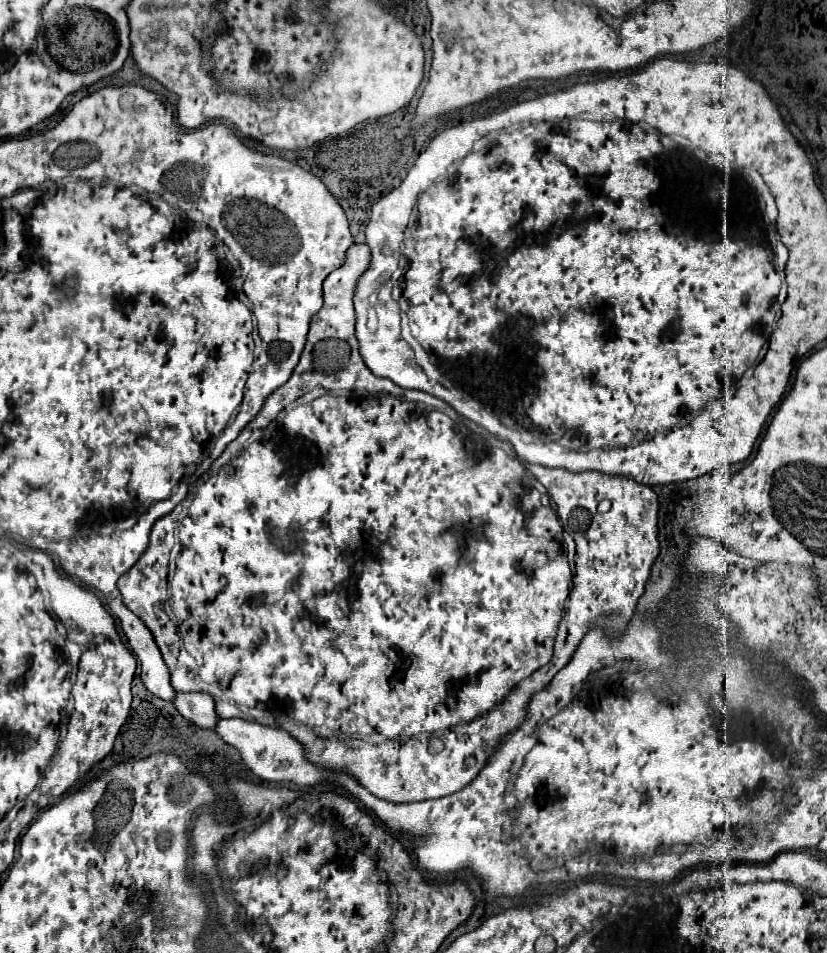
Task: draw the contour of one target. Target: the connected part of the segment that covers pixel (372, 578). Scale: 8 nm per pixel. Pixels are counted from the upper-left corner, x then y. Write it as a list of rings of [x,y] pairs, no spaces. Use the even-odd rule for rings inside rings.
[[[354,244],[354,246],[352,246],[352,248],[348,248],[348,256],[346,256],[346,258],[344,258],[344,264],[342,264],[342,266],[340,266],[340,268],[336,268],[336,270],[334,270],[334,272],[330,272],[330,274],[328,274],[328,278],[326,278],[326,280],[324,280],[324,306],[322,306],[322,310],[320,310],[320,312],[318,312],[318,314],[316,314],[316,316],[314,316],[314,318],[312,318],[312,322],[310,322],[310,332],[308,332],[308,342],[306,342],[306,348],[304,348],[304,352],[302,352],[302,356],[300,356],[300,362],[298,362],[298,366],[296,366],[296,368],[294,368],[294,372],[292,372],[292,376],[290,376],[290,380],[288,380],[288,382],[286,382],[286,384],[284,384],[284,386],[280,386],[280,388],[278,388],[278,390],[276,390],[276,392],[272,392],[272,396],[268,396],[268,400],[266,400],[266,402],[264,402],[264,406],[262,406],[262,410],[260,410],[260,414],[258,414],[258,416],[256,416],[256,420],[252,420],[252,430],[256,430],[256,428],[258,428],[258,430],[260,430],[260,432],[240,432],[240,436],[238,436],[238,438],[236,438],[236,440],[234,440],[234,442],[232,442],[232,444],[230,444],[230,446],[228,446],[228,448],[226,448],[226,450],[224,450],[224,452],[222,452],[222,456],[220,456],[220,458],[218,458],[218,460],[216,460],[216,462],[214,462],[214,464],[212,464],[212,468],[210,468],[210,472],[206,472],[206,474],[204,474],[204,476],[210,476],[210,478],[208,478],[208,480],[204,480],[204,484],[202,484],[202,478],[198,478],[198,482],[196,482],[196,484],[194,484],[194,486],[191,486],[191,487],[190,487],[190,491],[189,491],[189,494],[188,494],[188,496],[187,496],[187,497],[186,497],[186,499],[185,499],[185,500],[183,500],[183,501],[182,501],[182,502],[181,502],[181,503],[182,503],[182,505],[183,505],[183,508],[180,508],[180,506],[178,506],[178,508],[176,508],[176,510],[174,510],[174,512],[172,512],[172,514],[168,514],[168,516],[164,516],[164,518],[160,518],[160,520],[158,520],[158,526],[156,526],[156,524],[154,524],[154,526],[152,526],[152,532],[150,532],[150,546],[148,546],[148,548],[146,548],[146,552],[144,552],[144,554],[142,554],[142,556],[140,556],[140,560],[138,560],[138,562],[136,562],[136,564],[134,564],[134,568],[132,568],[132,570],[128,570],[128,572],[126,572],[126,574],[124,574],[124,576],[122,576],[122,578],[120,578],[120,580],[118,580],[118,590],[120,590],[120,594],[122,594],[122,602],[124,602],[124,604],[126,604],[126,608],[130,608],[130,610],[132,610],[132,612],[134,612],[134,614],[136,614],[136,616],[138,616],[138,618],[140,618],[140,620],[142,620],[142,622],[144,622],[144,618],[146,618],[146,616],[154,616],[154,620],[160,620],[160,626],[158,626],[158,628],[164,628],[164,626],[166,626],[166,630],[164,630],[164,632],[176,632],[176,634],[178,634],[178,636],[176,636],[176,644],[178,644],[178,639],[180,639],[180,640],[179,640],[179,642],[180,642],[180,649],[179,649],[179,655],[178,655],[178,659],[177,659],[177,666],[178,666],[178,668],[182,668],[182,675],[185,675],[185,676],[192,676],[192,674],[194,674],[194,676],[196,676],[196,680],[198,680],[198,684],[196,684],[196,688],[192,688],[192,692],[204,692],[204,693],[207,693],[207,694],[210,694],[210,695],[212,695],[212,696],[213,696],[213,697],[214,697],[214,698],[213,698],[213,699],[214,699],[214,701],[215,701],[215,705],[216,705],[216,706],[215,706],[215,709],[216,709],[216,714],[218,714],[218,716],[220,716],[220,718],[242,718],[242,719],[245,719],[245,720],[252,720],[252,721],[254,721],[254,722],[262,722],[262,725],[266,725],[266,726],[278,726],[278,728],[284,728],[284,730],[288,730],[288,732],[290,732],[290,734],[292,734],[292,736],[294,736],[294,738],[296,738],[296,740],[298,740],[298,742],[300,742],[300,744],[302,744],[302,746],[304,746],[304,754],[306,754],[306,758],[308,758],[308,760],[310,760],[310,762],[312,762],[312,764],[316,764],[316,766],[320,766],[320,768],[330,768],[330,770],[342,770],[342,772],[346,772],[346,774],[350,774],[350,776],[354,776],[354,778],[356,778],[356,780],[358,780],[358,782],[360,782],[360,784],[362,784],[362,786],[364,786],[364,788],[366,788],[366,790],[370,790],[370,792],[372,792],[372,794],[374,794],[374,796],[376,796],[376,788],[388,788],[388,792],[396,792],[396,788],[408,788],[408,792],[448,792],[448,794],[454,794],[454,792],[458,792],[458,790],[462,790],[462,788],[464,788],[464,786],[466,786],[466,784],[470,784],[470,782],[468,782],[468,780],[470,780],[470,772],[476,772],[476,770],[478,770],[478,772],[480,772],[480,770],[482,770],[482,768],[484,768],[484,764],[486,764],[486,760],[488,760],[488,756],[490,756],[490,754],[492,754],[492,752],[494,752],[494,748],[496,748],[496,744],[498,744],[498,740],[500,740],[500,738],[502,738],[502,736],[504,736],[504,734],[508,734],[508,732],[512,732],[512,730],[514,730],[514,728],[516,728],[516,726],[520,726],[520,724],[522,724],[522,720],[524,720],[524,716],[526,716],[526,706],[528,706],[528,702],[530,702],[530,698],[532,698],[532,694],[534,694],[534,692],[538,692],[538,690],[542,690],[542,688],[546,688],[546,684],[548,684],[548,682],[550,682],[550,680],[552,680],[552,678],[554,678],[554,674],[556,674],[556,672],[558,672],[558,670],[560,670],[560,668],[564,668],[564,666],[566,666],[566,664],[568,664],[568,662],[570,662],[570,658],[572,658],[572,654],[574,654],[574,652],[576,652],[576,648],[578,648],[578,644],[580,644],[580,640],[582,640],[582,638],[584,638],[584,634],[586,634],[586,632],[588,632],[588,630],[590,630],[590,628],[592,628],[592,624],[596,624],[596,626],[602,626],[602,628],[604,628],[604,630],[606,630],[606,632],[610,632],[610,634],[612,634],[612,636],[614,636],[614,634],[616,634],[616,632],[620,632],[620,628],[624,628],[624,626],[626,626],[626,624],[628,624],[628,620],[630,620],[630,616],[632,616],[632,614],[634,614],[634,610],[636,610],[636,602],[638,602],[638,598],[640,598],[640,596],[642,596],[642,594],[644,594],[644,584],[646,584],[646,580],[648,580],[648,576],[650,576],[650,568],[652,568],[652,564],[654,564],[654,560],[656,560],[656,556],[658,556],[658,554],[660,554],[660,542],[658,542],[658,526],[656,526],[656,524],[658,524],[658,506],[660,506],[660,504],[658,504],[658,496],[656,496],[656,492],[654,492],[654,490],[652,490],[652,488],[650,488],[650,486],[644,486],[644,484],[638,484],[638,482],[634,482],[634,480],[630,480],[630,478],[614,478],[614,476],[606,476],[606,474],[600,474],[600,472],[570,472],[570,470],[564,470],[564,468],[544,468],[544,466],[534,466],[534,464],[530,464],[530,466],[528,466],[528,470],[530,470],[530,472],[532,472],[532,474],[534,474],[534,476],[536,476],[536,478],[538,478],[538,480],[540,480],[540,482],[542,482],[542,484],[544,484],[544,488],[546,488],[546,490],[548,490],[548,494],[550,494],[550,498],[552,498],[552,500],[554,500],[554,504],[556,504],[556,512],[558,512],[558,518],[560,518],[560,524],[562,524],[562,526],[560,526],[560,524],[558,524],[558,518],[556,518],[556,512],[554,512],[554,510],[552,510],[552,506],[550,506],[550,498],[548,498],[548,494],[540,494],[540,492],[538,492],[538,490],[536,490],[536,488],[532,488],[532,486],[530,486],[530,480],[528,480],[528,474],[526,474],[526,468],[524,468],[524,466],[522,466],[522,462],[520,462],[520,460],[516,460],[516,458],[512,458],[512,456],[508,456],[508,454],[506,454],[506,452],[504,452],[504,450],[502,450],[502,448],[500,448],[500,446],[490,446],[490,442],[486,442],[486,440],[484,440],[484,438],[482,438],[482,436],[476,436],[476,434],[472,434],[472,432],[480,432],[480,430],[474,430],[474,428],[470,428],[470,426],[468,426],[468,424],[466,424],[466,422],[464,422],[464,420],[460,420],[460,418],[456,418],[456,420],[458,420],[458,422],[460,422],[460,424],[462,424],[462,426],[464,426],[464,428],[468,428],[468,432],[464,432],[464,430],[462,430],[462,426],[460,426],[460,424],[458,424],[458,422],[456,422],[456,420],[452,420],[452,418],[450,418],[450,416],[454,416],[454,410],[452,410],[452,408],[450,408],[450,406],[448,406],[448,404],[446,404],[446,402],[442,402],[442,400],[438,400],[438,398],[434,398],[434,396],[430,396],[430,394],[424,394],[424,392],[418,392],[418,390],[404,390],[404,392],[406,392],[406,394],[408,394],[408,392],[410,392],[410,396],[406,396],[406,398],[408,398],[408,400],[406,400],[406,398],[400,398],[400,396],[394,396],[394,394],[386,394],[386,392],[388,392],[388,386],[392,386],[392,382],[390,382],[390,380],[386,380],[386,378],[378,378],[378,376],[374,376],[374,374],[372,374],[372,372],[370,372],[370,370],[368,370],[368,366],[366,366],[366,364],[364,364],[364,360],[362,360],[362,356],[360,356],[360,352],[358,352],[358,340],[356,340],[356,336],[354,336],[354,322],[356,322],[356,316],[354,316],[354,306],[352,306],[352,296],[354,296],[354,288],[356,288],[356,280],[358,280],[358,278],[360,278],[360,274],[362,274],[362,272],[364,272],[364,270],[366,270],[366,268],[368,268],[368,264],[370,264],[370,248],[368,248],[368,246],[366,246],[366,244]],[[414,394],[424,394],[424,396],[426,396],[426,398],[430,398],[430,400],[436,400],[436,402],[440,402],[440,404],[432,404],[432,406],[434,406],[434,408],[440,408],[440,410],[444,410],[444,412],[446,412],[446,414],[448,414],[448,416],[446,416],[446,414],[444,414],[444,412],[440,412],[440,410],[434,410],[434,408],[424,408],[424,406],[422,406],[422,404],[418,404],[418,402],[410,402],[410,400],[412,400],[412,396],[414,396]],[[602,500],[610,500],[610,502],[612,502],[612,508],[610,508],[610,510],[608,510],[608,514],[600,514],[600,512],[598,512],[598,504],[600,504],[600,502],[602,502]],[[468,523],[472,523],[472,524],[474,524],[474,525],[476,525],[476,524],[480,524],[480,532],[470,532],[470,530],[468,530]],[[562,528],[564,528],[564,530],[566,530],[566,532],[568,532],[568,534],[570,534],[570,536],[572,536],[572,538],[574,538],[574,542],[576,542],[576,574],[574,574],[574,578],[572,578],[572,572],[570,572],[570,566],[568,566],[568,560],[566,560],[566,552],[564,552],[564,548],[566,548],[566,546],[564,546],[564,540],[562,540]],[[566,598],[568,598],[568,604],[566,604],[566,612],[568,612],[568,620],[566,620],[566,626],[568,626],[568,630],[566,630],[566,634],[564,634],[564,636],[562,636],[562,630],[560,630],[560,634],[558,634],[558,636],[556,636],[556,632],[558,632],[558,624],[560,624],[560,620],[562,620],[562,614],[564,614],[564,600],[566,600]],[[406,710],[410,710],[410,712],[412,712],[412,716],[410,716],[410,720],[408,720],[408,716],[406,716]],[[434,730],[444,730],[444,732],[440,732],[440,738],[442,738],[442,742],[444,742],[444,750],[442,750],[442,752],[436,752],[436,754],[434,754],[434,752],[430,752],[430,750],[428,750],[428,740],[430,740],[430,736],[416,736],[416,734],[418,734],[418,732],[434,732]]]

